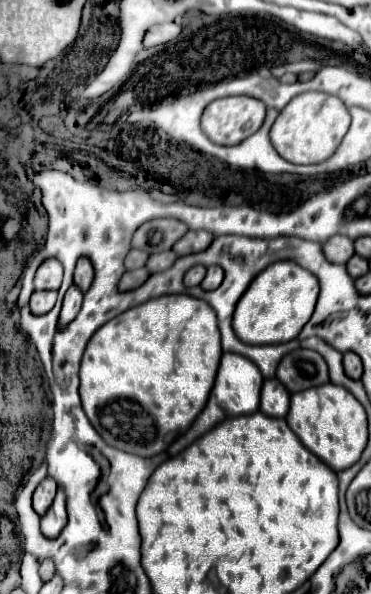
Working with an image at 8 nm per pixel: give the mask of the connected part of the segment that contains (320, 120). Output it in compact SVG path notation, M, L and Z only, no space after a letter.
M306 91L296 95L276 117L274 125L270 127L270 141L280 157L290 163L310 165L326 161L336 147L340 145L342 137L346 135L350 125L350 113L346 105L338 97L330 97L318 91Z

